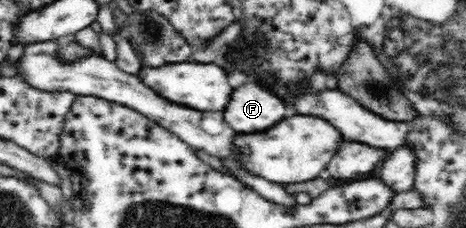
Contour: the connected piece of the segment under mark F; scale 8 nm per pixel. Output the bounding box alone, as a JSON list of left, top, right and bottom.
[223,82,289,134]

